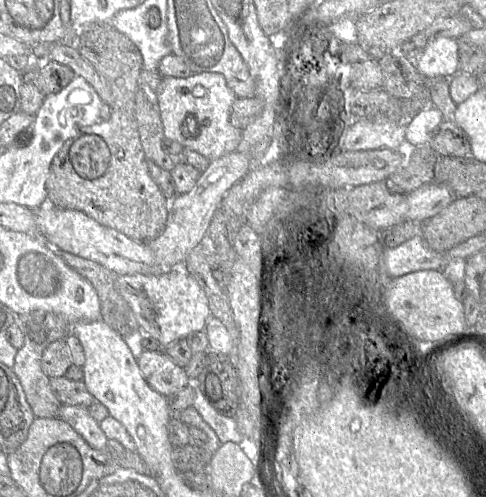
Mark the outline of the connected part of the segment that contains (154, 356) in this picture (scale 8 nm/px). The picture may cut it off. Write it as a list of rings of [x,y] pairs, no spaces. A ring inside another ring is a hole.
[[[144,349],[138,358],[138,367],[148,385],[163,396],[177,392],[192,383],[185,369],[165,352]]]

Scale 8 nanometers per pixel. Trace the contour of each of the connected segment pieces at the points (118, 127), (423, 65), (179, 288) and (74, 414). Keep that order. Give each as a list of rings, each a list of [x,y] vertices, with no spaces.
[[[93,22],[79,28],[77,50],[109,85],[113,96],[111,115],[108,120],[78,131],[56,153],[45,183],[47,203],[80,211],[134,241],[147,243],[165,229],[170,200],[150,176],[134,116],[142,55],[110,22]]]
[[[447,37],[430,39],[415,66],[426,80],[451,78],[460,72],[458,39]]]
[[[184,266],[160,275],[118,276],[115,280],[115,289],[129,304],[139,329],[164,345],[185,339],[193,332],[204,331],[211,317],[205,292]]]
[[[61,405],[58,417],[66,421],[85,441],[96,450],[106,450],[107,437],[89,413],[88,407]]]

